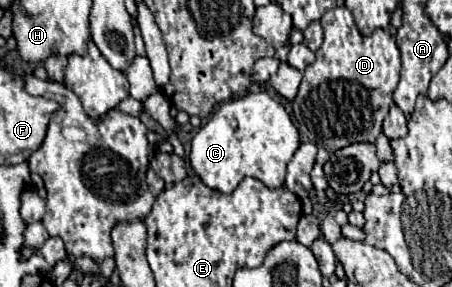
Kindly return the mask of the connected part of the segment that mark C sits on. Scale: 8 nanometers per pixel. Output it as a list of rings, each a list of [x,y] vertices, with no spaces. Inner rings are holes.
[[[265,91],[223,103],[191,141],[189,163],[199,179],[221,193],[231,193],[243,177],[255,177],[275,189],[285,183],[287,163],[299,147],[299,133],[281,103]]]

